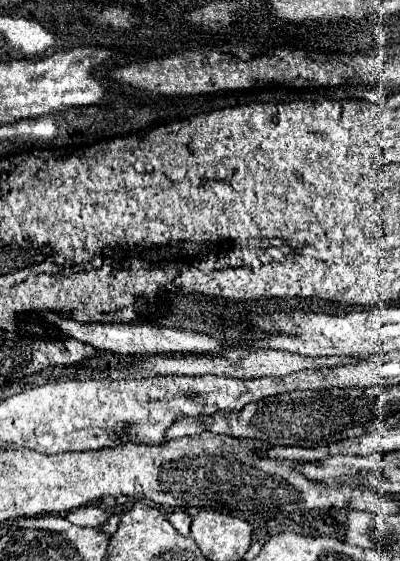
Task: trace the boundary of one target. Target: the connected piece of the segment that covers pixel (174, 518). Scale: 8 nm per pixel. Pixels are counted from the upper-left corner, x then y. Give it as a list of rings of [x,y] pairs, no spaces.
[[[173,512],[173,514],[169,514],[169,522],[173,524],[175,530],[179,530],[179,534],[189,536],[191,526],[191,516],[189,514],[185,514],[185,512]]]

